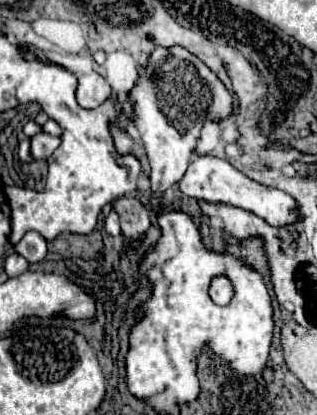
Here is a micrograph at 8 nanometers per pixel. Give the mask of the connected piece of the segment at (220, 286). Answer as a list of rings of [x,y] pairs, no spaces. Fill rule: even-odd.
[[[216,277],[212,279],[212,285],[210,285],[210,297],[218,303],[218,305],[226,305],[232,297],[232,285],[226,277]]]

